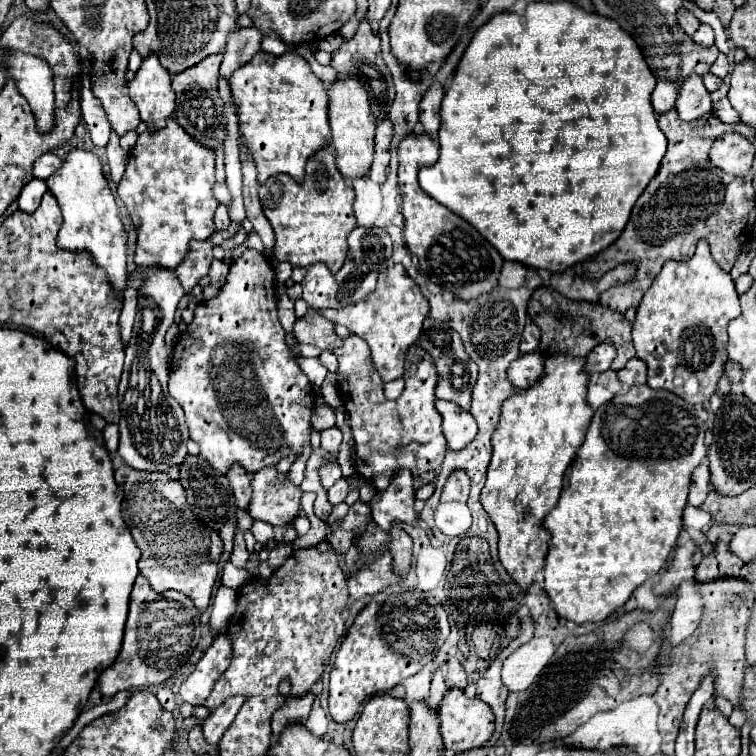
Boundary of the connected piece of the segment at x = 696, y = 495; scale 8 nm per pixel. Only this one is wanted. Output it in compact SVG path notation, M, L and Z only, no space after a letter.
M700 464L700 466L694 470L694 474L692 474L688 504L690 504L690 506L700 506L700 504L706 500L706 496L708 496L708 486L710 486L708 466Z

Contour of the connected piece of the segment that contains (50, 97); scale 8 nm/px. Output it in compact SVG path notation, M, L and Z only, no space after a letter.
M12 52L8 54L8 70L10 76L16 80L16 86L20 90L20 94L28 100L34 116L36 116L36 126L40 132L48 132L52 128L52 120L54 120L54 86L52 86L52 70L48 66L46 60L36 58L32 54L22 54L22 52Z

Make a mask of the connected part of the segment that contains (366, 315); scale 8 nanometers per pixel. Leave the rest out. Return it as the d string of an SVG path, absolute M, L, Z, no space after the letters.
M394 264L392 268L386 268L378 274L376 290L368 294L364 300L340 310L328 308L328 310L316 310L316 312L334 324L344 324L350 332L366 340L378 374L382 376L384 382L390 382L404 374L406 350L418 340L422 332L422 322L428 316L428 310L430 310L430 304L424 298L418 284L406 274L402 264Z

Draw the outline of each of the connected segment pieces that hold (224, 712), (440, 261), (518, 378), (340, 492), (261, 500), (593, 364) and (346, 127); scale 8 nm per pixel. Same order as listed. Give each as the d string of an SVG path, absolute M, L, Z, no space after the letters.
M232 696L228 698L220 708L216 708L208 720L204 722L202 730L204 730L204 740L212 746L216 746L222 738L222 734L226 732L226 728L232 724L232 720L236 718L240 706L244 702L244 696Z
M406 136L398 144L398 180L402 188L402 216L404 216L404 242L412 256L418 258L420 270L440 288L452 292L460 300L474 300L476 296L488 294L496 284L502 270L502 256L488 244L480 232L462 220L460 216L452 214L448 208L432 200L418 184L418 170L422 166L430 166L438 160L438 142L422 136Z
M534 352L534 354L524 354L520 356L510 368L508 368L508 378L516 388L530 388L534 386L540 378L544 376L544 358Z
M340 478L340 480L328 490L328 500L330 500L330 504L344 502L346 492L348 492L348 482L346 482L346 478Z
M262 468L256 472L250 486L252 500L246 508L250 518L282 526L298 516L302 490L296 488L288 476L278 474L276 468Z
M598 344L588 356L586 356L586 374L602 374L610 368L612 360L616 356L616 350L612 348L612 344Z
M348 76L348 78L340 78L338 82L334 82L328 90L328 96L330 96L328 116L330 116L330 128L332 128L332 146L336 148L338 170L348 182L356 178L364 178L372 164L374 130L376 130L376 118L370 110L368 94L354 76Z

